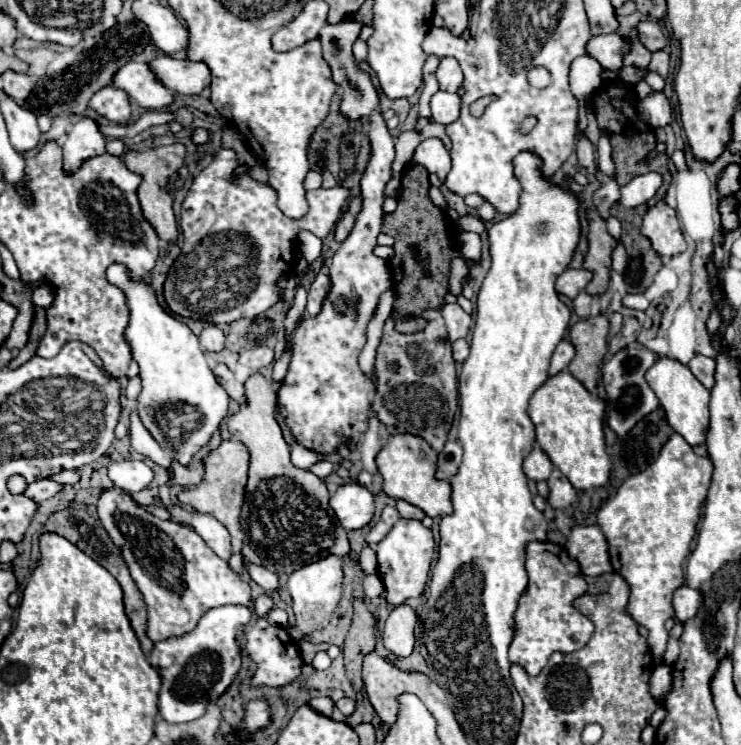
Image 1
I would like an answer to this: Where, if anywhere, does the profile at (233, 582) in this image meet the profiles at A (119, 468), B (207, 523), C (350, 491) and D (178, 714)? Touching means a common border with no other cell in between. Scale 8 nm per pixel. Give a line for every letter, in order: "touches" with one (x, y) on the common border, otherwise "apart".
A: touches (123, 489)
B: touches (201, 537)
C: apart
D: touches (200, 619)

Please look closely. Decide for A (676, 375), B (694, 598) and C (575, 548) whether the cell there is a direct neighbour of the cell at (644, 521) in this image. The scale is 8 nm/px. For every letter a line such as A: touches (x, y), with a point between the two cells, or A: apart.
A: touches (683, 438)
B: touches (672, 599)
C: touches (606, 545)

